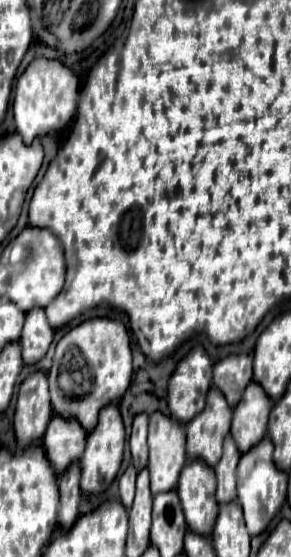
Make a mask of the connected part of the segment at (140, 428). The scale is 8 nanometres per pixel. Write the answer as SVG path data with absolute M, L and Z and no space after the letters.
M137 414L133 420L131 454L135 470L141 472L147 466L147 414Z

